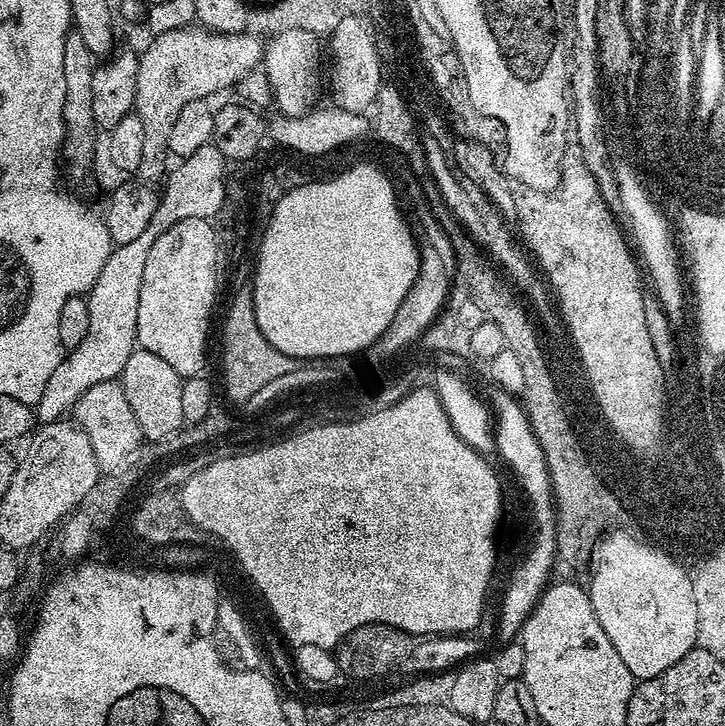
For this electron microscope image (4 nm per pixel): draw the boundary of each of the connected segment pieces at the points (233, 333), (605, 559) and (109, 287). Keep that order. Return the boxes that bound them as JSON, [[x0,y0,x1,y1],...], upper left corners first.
[[219,286,298,405],[586,532,701,681],[34,143,221,424]]

